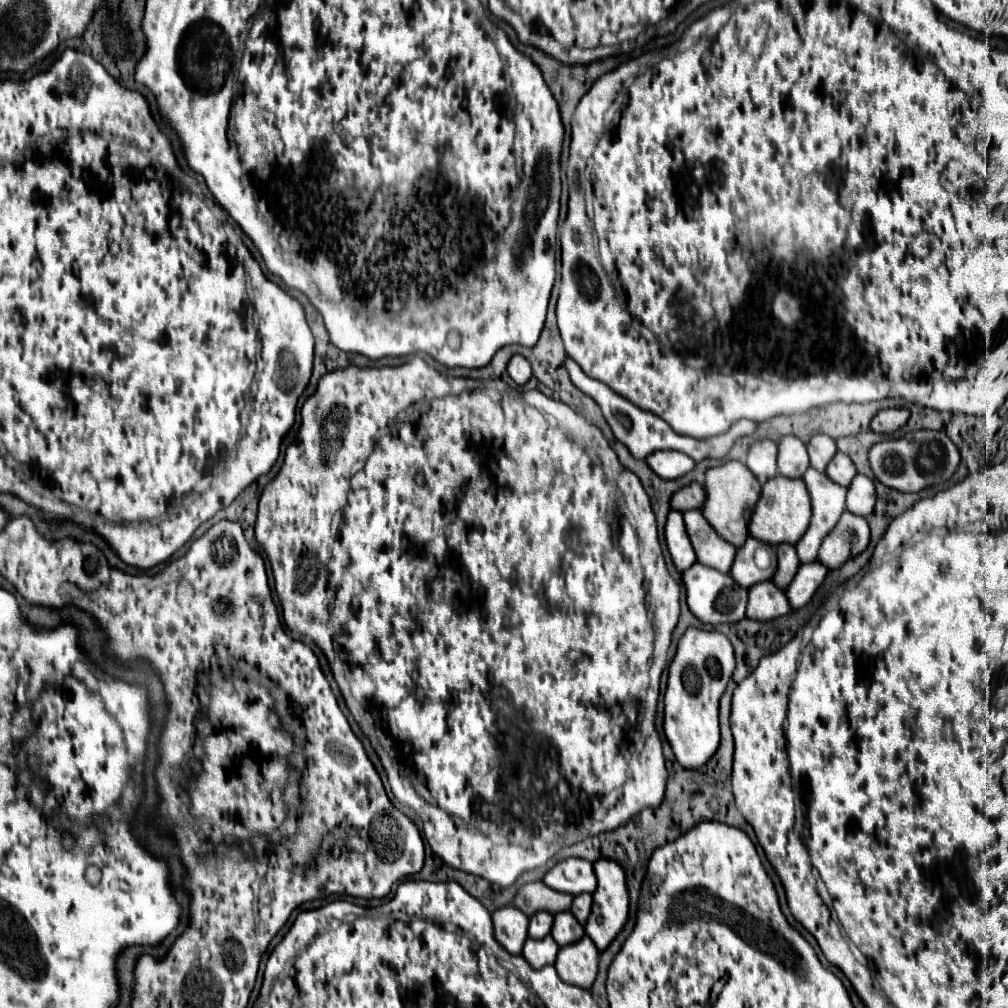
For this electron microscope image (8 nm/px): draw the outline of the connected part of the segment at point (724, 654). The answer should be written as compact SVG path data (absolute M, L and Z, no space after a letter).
M688 628L678 642L676 656L668 670L668 688L664 696L664 734L676 754L676 760L690 770L704 766L720 742L718 702L736 668L734 646L728 636L716 630Z

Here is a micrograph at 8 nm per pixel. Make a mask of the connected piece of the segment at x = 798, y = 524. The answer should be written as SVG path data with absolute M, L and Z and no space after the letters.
M776 476L768 480L762 486L762 496L754 508L752 520L750 520L750 536L756 540L762 540L766 544L796 544L800 536L808 530L812 518L812 502L810 502L810 492L804 484L802 478L786 478L786 476Z

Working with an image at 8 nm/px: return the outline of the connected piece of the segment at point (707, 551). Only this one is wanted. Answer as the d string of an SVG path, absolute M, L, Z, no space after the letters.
M702 510L684 512L684 522L688 526L688 536L696 550L698 562L708 564L720 572L730 572L736 558L736 548L718 536L718 532L704 518Z

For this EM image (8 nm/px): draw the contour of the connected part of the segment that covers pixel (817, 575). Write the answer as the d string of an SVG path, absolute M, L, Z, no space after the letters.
M818 560L800 566L796 578L788 586L788 602L792 604L794 610L802 608L804 604L810 602L810 598L814 596L818 586L824 582L826 574L828 574L828 568Z

